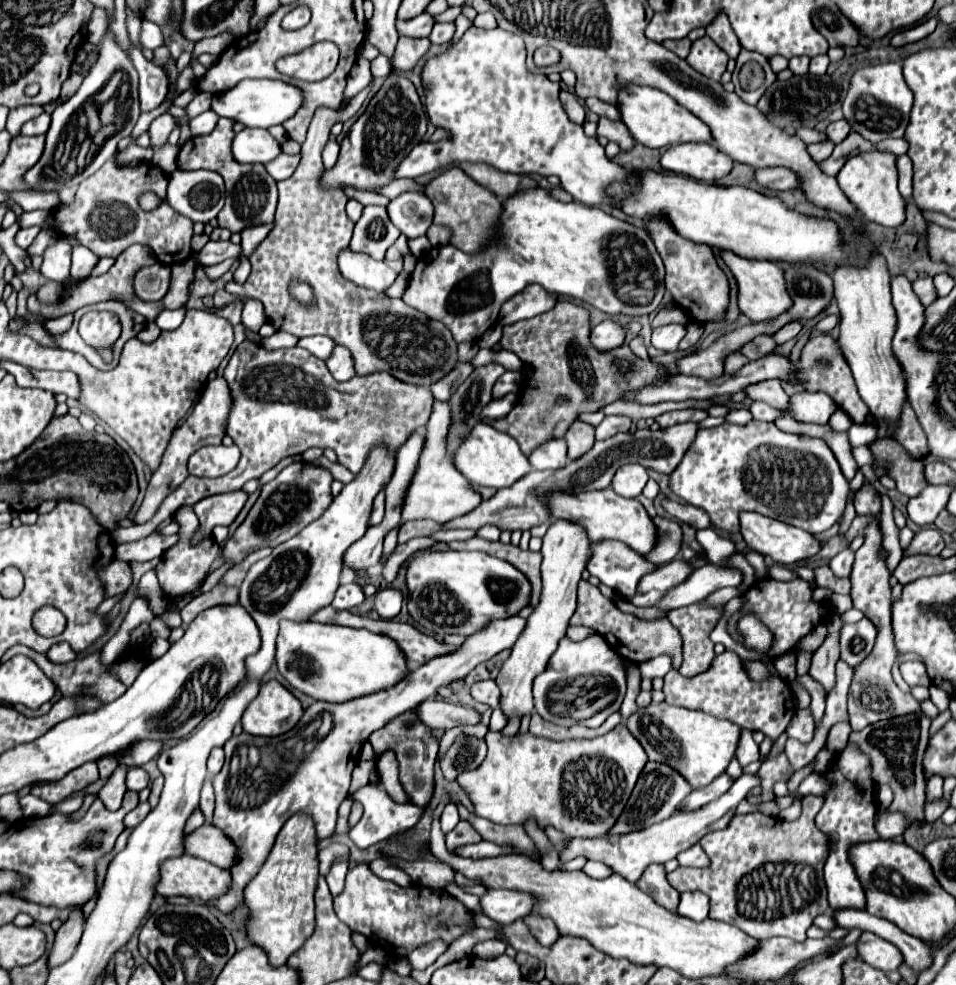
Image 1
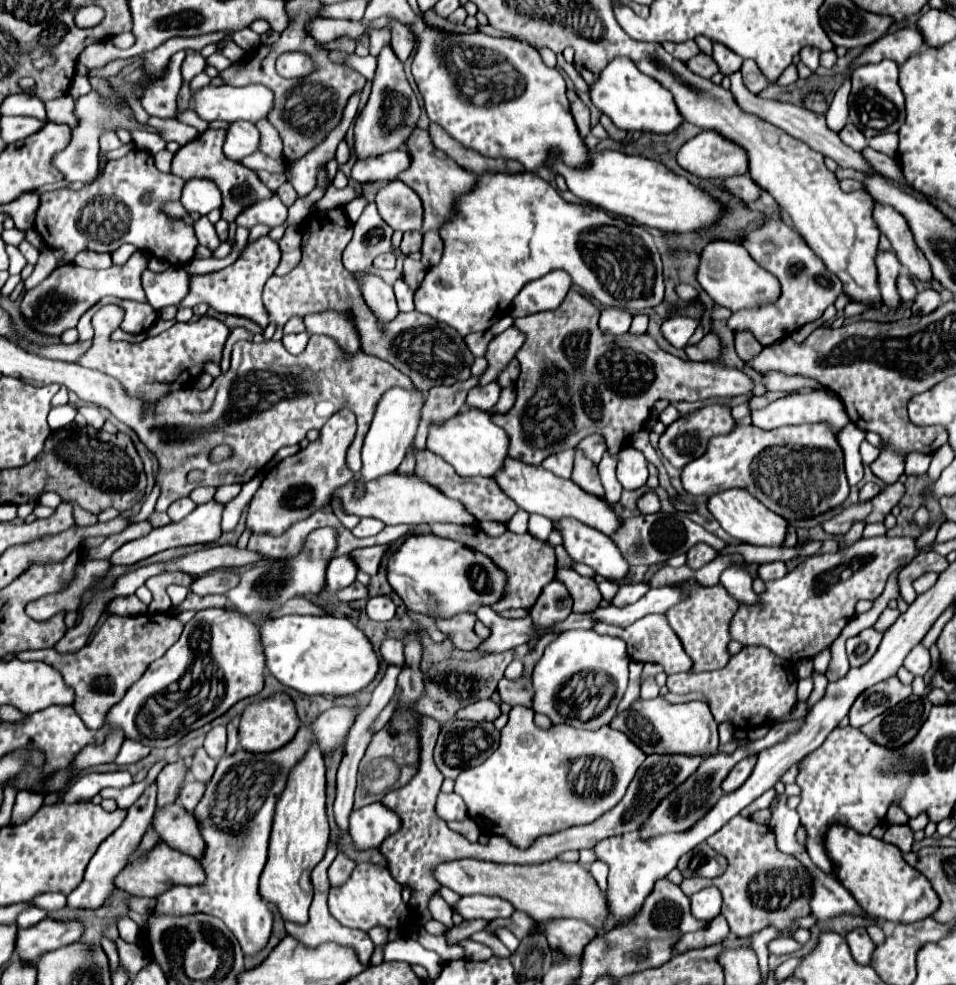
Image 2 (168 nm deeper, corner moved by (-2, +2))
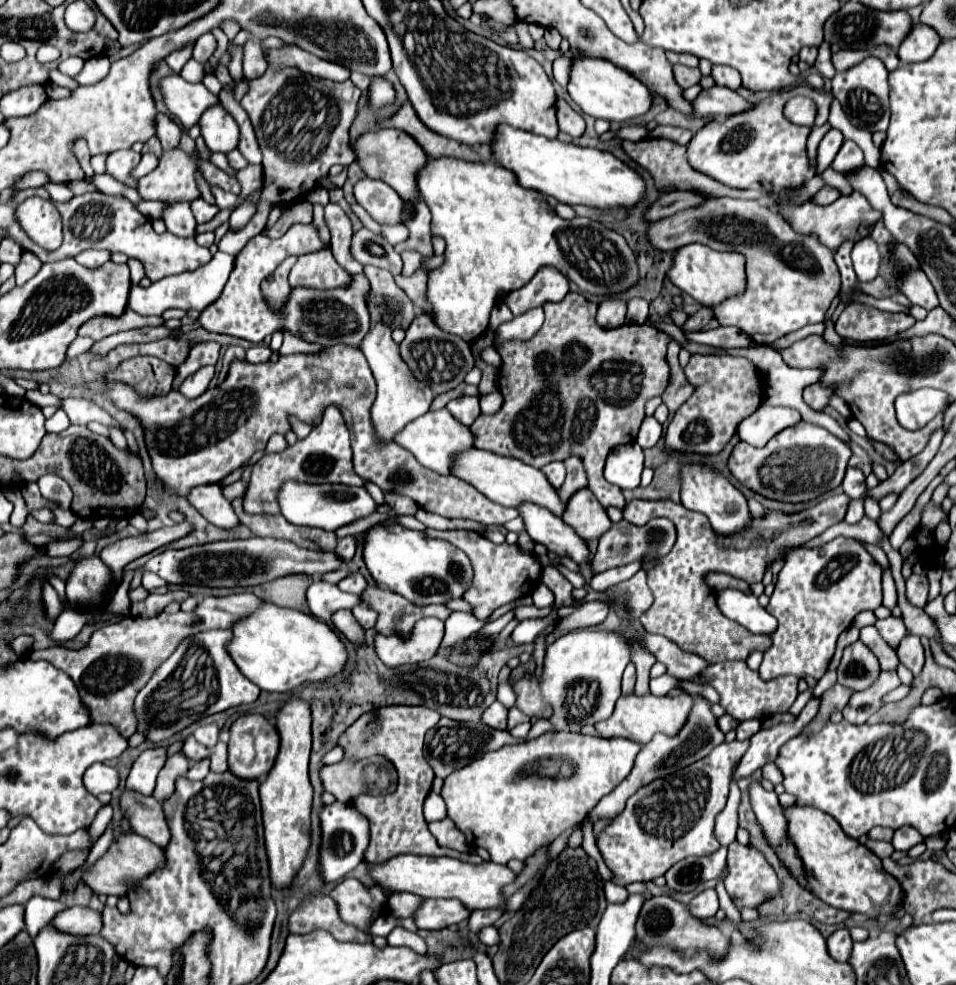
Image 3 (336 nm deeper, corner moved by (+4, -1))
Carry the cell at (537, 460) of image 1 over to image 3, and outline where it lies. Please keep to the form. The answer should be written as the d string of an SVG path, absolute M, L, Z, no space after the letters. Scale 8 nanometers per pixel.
M553 461L553 463L549 463L549 465L545 465L543 467L543 473L547 475L547 479L551 481L551 485L555 485L557 489L563 485L563 481L565 481L565 465L563 465L563 461Z

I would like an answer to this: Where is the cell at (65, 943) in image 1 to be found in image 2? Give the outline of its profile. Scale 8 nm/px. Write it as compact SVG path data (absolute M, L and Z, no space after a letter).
M155 782L151 786L145 788L145 792L137 798L137 802L127 810L127 816L123 820L123 824L119 826L117 832L113 832L95 852L95 856L91 858L87 870L85 870L85 878L83 882L69 894L69 902L67 906L69 908L99 908L105 898L109 898L109 894L115 890L113 886L113 878L125 868L127 860L129 860L129 854L133 854L133 850L137 850L137 842L141 842L141 838L145 836L145 830L149 828L151 824L151 818L153 818L153 812L155 812L155 794L157 794L157 786Z

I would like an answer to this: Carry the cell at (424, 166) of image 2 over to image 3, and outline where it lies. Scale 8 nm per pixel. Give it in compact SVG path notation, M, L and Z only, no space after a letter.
M381 129L377 133L365 133L357 141L357 153L359 153L359 165L371 179L385 181L391 185L407 203L415 203L419 199L419 187L417 187L417 175L427 165L429 155L423 151L423 147L417 145L409 133L403 133L401 129Z

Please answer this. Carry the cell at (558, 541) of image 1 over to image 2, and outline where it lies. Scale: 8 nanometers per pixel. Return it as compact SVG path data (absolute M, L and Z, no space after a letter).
M553 580L543 588L539 600L529 610L529 614L537 626L551 626L571 614L571 604L573 600L567 588L559 580Z

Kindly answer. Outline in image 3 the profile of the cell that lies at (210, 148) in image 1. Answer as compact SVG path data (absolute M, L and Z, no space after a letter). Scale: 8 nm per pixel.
M175 147L175 149L167 149L163 151L161 159L159 159L159 165L155 171L151 171L149 175L141 177L139 179L139 193L141 197L149 199L149 201L167 201L167 203L177 203L177 201L193 201L199 197L199 189L197 189L197 181L195 181L195 173L201 173L203 179L209 183L209 185L215 185L215 187L221 187L223 191L231 191L231 193L241 193L241 185L235 177L223 173L221 169L217 169L213 163L201 159L199 155L199 149L195 149L195 157L185 153L183 149Z

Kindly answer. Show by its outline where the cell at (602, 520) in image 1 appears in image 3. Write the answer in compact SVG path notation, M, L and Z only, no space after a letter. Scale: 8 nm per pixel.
M469 449L467 453L461 453L453 461L453 475L475 485L485 497L491 501L505 505L505 507L521 507L523 503L535 503L551 513L563 517L565 513L565 503L559 497L559 491L547 481L545 473L541 469L535 469L523 461L515 461L513 457L501 457L491 451L481 451L481 449Z

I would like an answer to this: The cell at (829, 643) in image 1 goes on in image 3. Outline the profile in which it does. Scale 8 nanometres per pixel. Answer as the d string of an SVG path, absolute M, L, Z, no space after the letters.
M749 741L721 743L687 769L639 789L639 793L627 801L623 813L615 817L597 839L607 867L615 873L613 881L619 885L653 881L665 875L681 857L707 855L719 849L713 835L713 821L727 803L733 769L747 749Z

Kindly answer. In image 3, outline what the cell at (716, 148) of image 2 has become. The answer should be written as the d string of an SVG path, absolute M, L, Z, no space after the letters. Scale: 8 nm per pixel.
M795 85L783 93L771 95L757 103L755 109L727 117L725 121L709 121L693 135L687 145L687 161L699 173L737 189L749 189L755 183L769 183L773 187L797 187L807 177L807 151L805 141L811 127L795 125L783 115L783 107L791 97L809 97L817 105L815 127L823 125L829 117L829 91L813 89L809 85Z

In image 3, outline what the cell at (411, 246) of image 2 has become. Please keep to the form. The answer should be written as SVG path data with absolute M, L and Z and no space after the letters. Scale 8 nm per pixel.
M399 225L399 227L383 227L383 237L385 237L391 245L397 245L397 243L409 239L409 231L407 231L403 225Z

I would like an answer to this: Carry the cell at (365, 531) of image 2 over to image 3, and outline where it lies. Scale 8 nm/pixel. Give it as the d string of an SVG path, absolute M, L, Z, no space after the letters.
M347 535L347 537L339 539L339 545L337 545L335 553L341 555L343 561L351 561L353 555L355 555L355 551L357 551L357 547L359 547L359 539L353 537L353 535Z

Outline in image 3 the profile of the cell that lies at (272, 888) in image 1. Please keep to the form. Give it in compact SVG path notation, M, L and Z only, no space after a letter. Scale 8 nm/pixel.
M293 699L277 713L277 731L281 735L281 749L273 769L261 783L261 807L265 827L265 851L269 859L269 877L273 889L287 889L311 847L311 807L313 785L309 781L309 753L311 753L311 711L309 703Z

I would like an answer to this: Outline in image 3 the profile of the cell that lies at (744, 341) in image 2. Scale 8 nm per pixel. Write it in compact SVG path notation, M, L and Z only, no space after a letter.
M717 327L711 331L699 331L699 333L689 333L687 335L693 343L703 343L703 345L713 345L713 347L749 347L751 337L743 335L741 329L735 327Z

